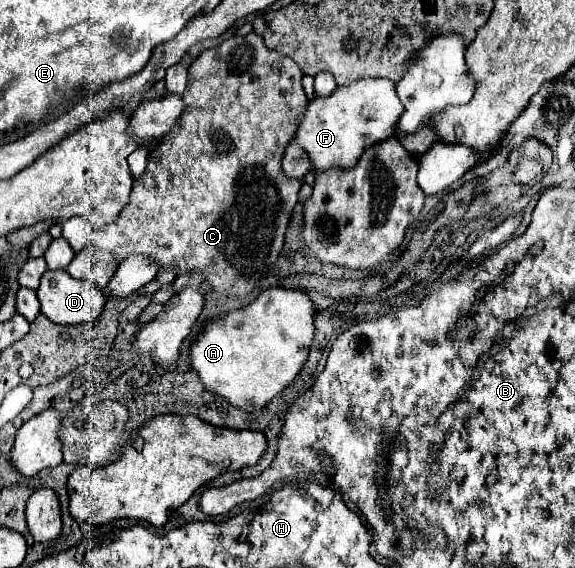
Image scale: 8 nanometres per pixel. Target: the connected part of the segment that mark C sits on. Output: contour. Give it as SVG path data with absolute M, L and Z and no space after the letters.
M250 33L246 37L234 35L234 37L226 39L220 47L202 51L188 69L188 87L186 87L186 91L182 95L182 101L184 101L182 117L178 119L174 129L170 129L170 133L166 133L166 137L162 137L162 141L158 141L158 145L150 151L144 175L134 179L128 205L120 211L120 215L118 215L118 219L114 223L110 223L102 231L98 231L96 249L112 253L116 257L116 261L124 261L130 255L150 255L150 257L154 257L158 261L158 265L162 269L176 269L176 273L198 271L198 273L202 273L206 277L206 283L202 287L196 287L196 285L190 283L188 287L194 287L203 292L207 291L208 286L210 286L212 287L212 293L216 297L220 297L220 295L234 295L234 297L248 295L258 285L262 275L278 259L278 255L282 251L282 245L284 245L284 233L288 229L292 209L298 203L298 191L302 189L302 181L294 179L294 177L286 177L282 173L282 167L280 167L284 149L288 147L288 143L296 135L296 129L300 125L300 117L306 111L306 97L302 93L300 79L302 79L302 71L298 69L298 65L290 57L282 57L280 53L268 49L264 45L262 37L256 35L256 33Z

